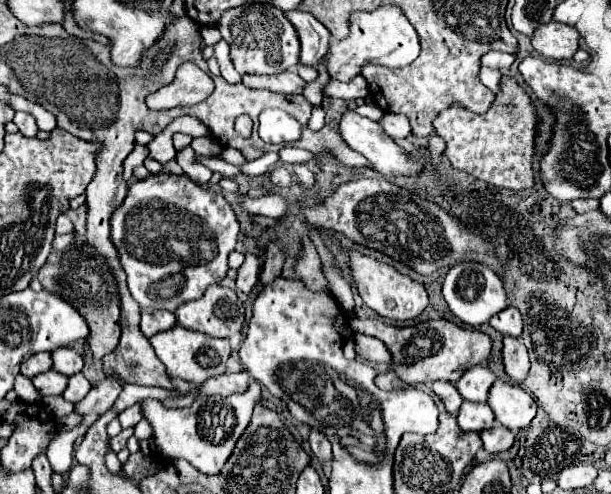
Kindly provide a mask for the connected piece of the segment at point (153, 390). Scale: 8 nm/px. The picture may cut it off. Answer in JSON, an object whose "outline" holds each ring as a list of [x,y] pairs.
{"outline":[[[125,384],[118,399],[113,404],[113,408],[119,414],[125,409],[131,407],[135,403],[143,399],[158,399],[164,401],[169,398],[182,397],[182,395],[172,390],[167,390],[160,387],[139,386],[136,384]]]}

